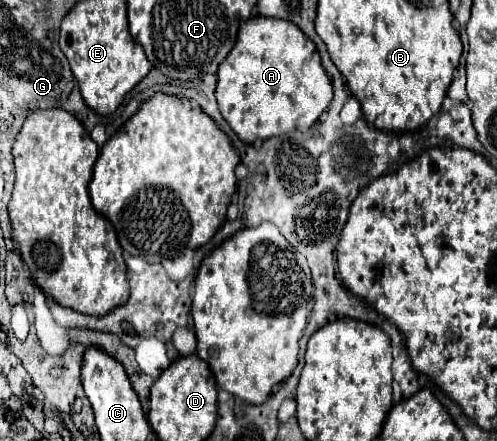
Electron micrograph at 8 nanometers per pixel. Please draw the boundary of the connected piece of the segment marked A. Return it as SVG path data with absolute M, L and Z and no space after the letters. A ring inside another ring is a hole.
M253 16L241 24L237 42L229 52L229 58L225 58L225 62L221 62L217 70L215 98L223 118L229 122L233 132L243 142L251 144L257 138L267 140L271 136L287 134L293 130L309 130L319 120L321 112L329 106L333 98L333 86L321 66L321 58L315 44L305 38L303 30L297 24L279 18Z

